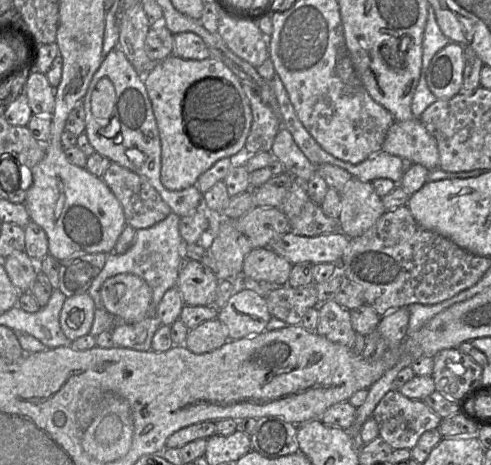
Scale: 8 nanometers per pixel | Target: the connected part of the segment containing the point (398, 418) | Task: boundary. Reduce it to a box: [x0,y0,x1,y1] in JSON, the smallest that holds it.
[373,389,442,449]

